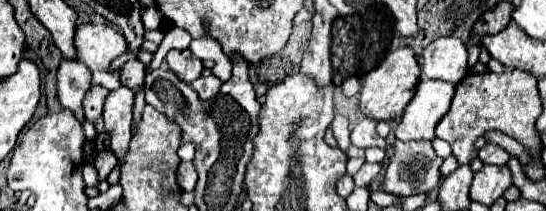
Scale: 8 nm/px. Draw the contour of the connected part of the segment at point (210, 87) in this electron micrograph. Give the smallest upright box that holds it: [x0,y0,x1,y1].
[191,73,221,99]

